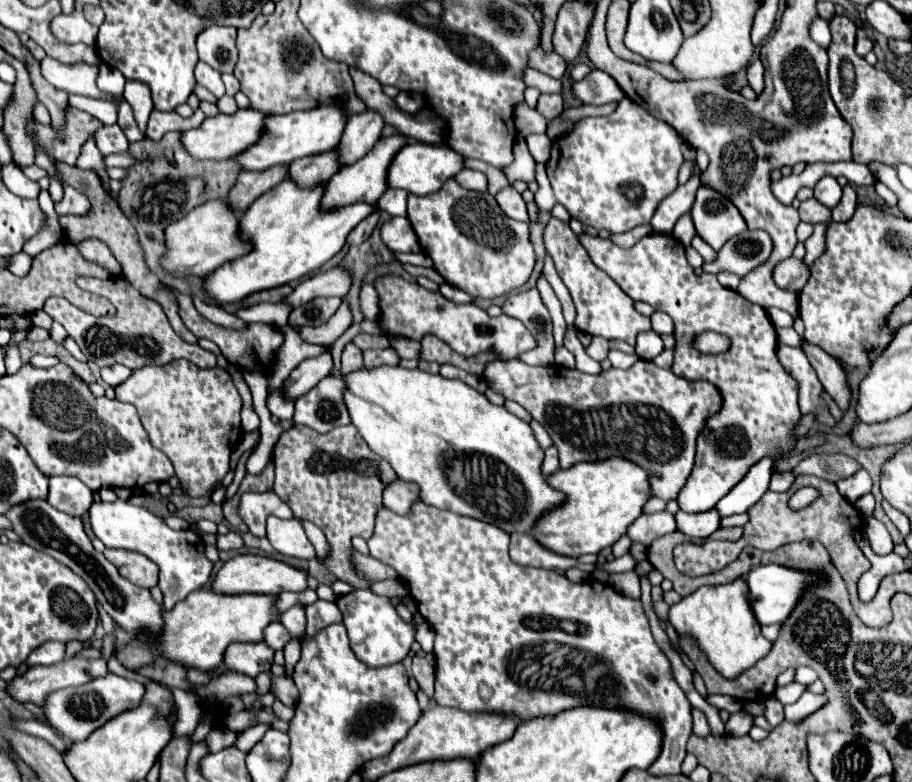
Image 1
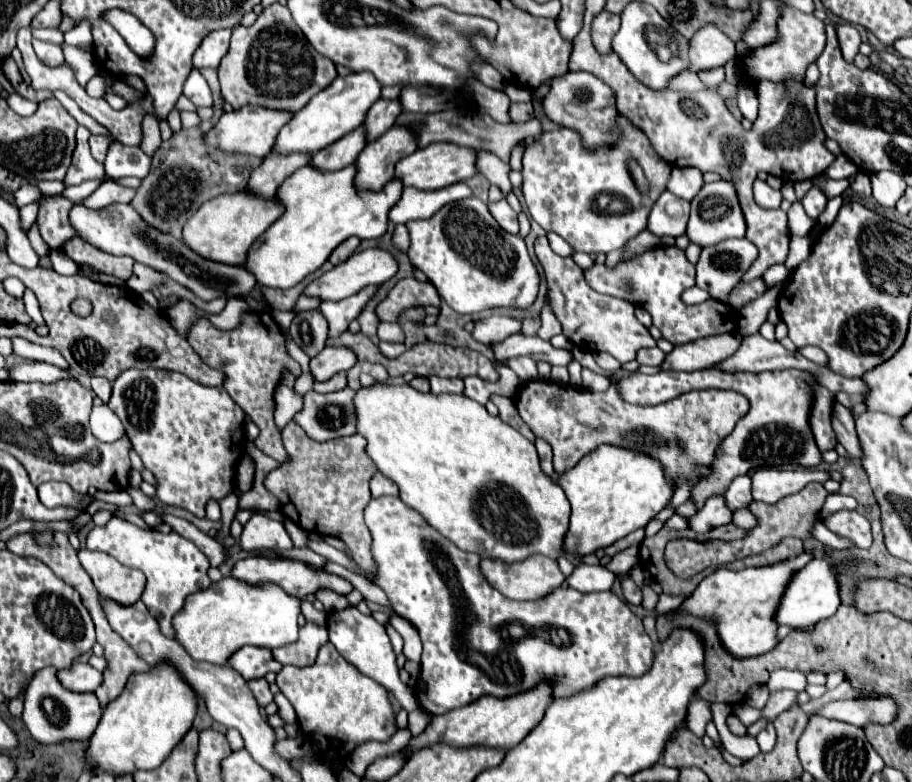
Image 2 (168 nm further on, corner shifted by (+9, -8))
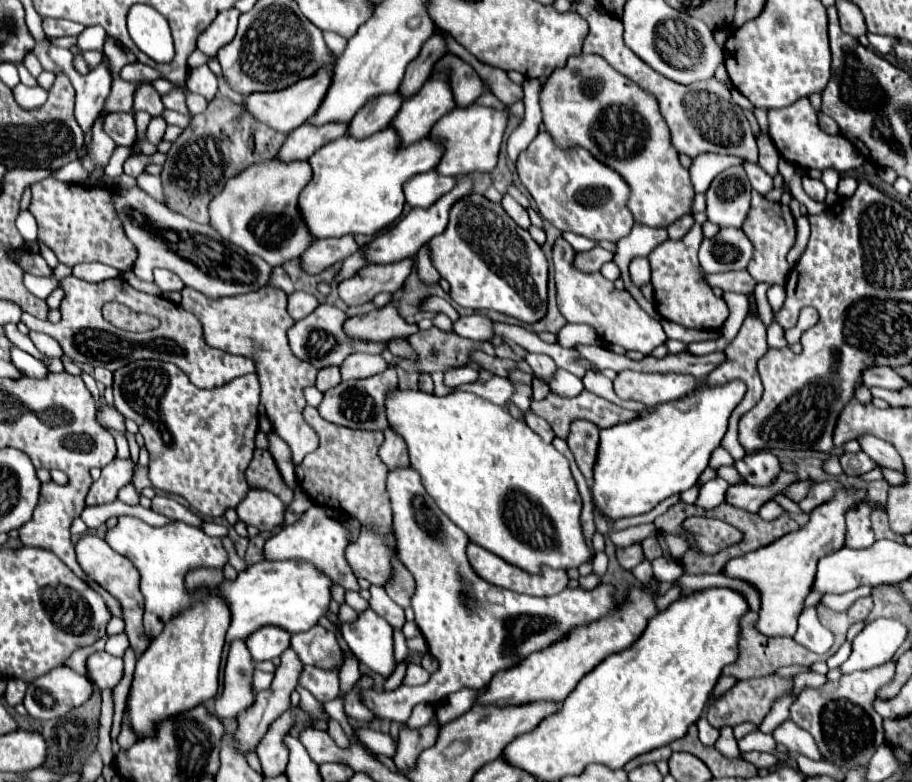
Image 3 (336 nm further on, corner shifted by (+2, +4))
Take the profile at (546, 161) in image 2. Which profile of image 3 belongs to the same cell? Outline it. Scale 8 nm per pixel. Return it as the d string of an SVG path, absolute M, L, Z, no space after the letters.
M542 131L534 137L534 141L528 145L528 149L520 153L516 169L518 169L522 185L534 197L538 213L544 219L548 219L554 227L558 227L560 231L572 231L572 233L588 237L592 241L606 239L612 243L616 243L618 239L622 239L624 235L630 233L630 229L634 225L634 215L630 215L630 211L626 207L626 199L630 195L628 183L622 177L618 177L612 167L606 167L606 163L594 159L594 155L590 151L586 151L584 147L566 147L566 149L558 147L558 143L554 143L552 135L548 131Z

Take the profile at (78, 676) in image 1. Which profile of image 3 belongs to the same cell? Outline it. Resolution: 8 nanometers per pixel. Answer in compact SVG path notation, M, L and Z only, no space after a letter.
M98 651L88 657L86 661L86 675L92 683L96 683L102 689L106 687L116 687L118 681L122 679L122 659L114 657L106 651Z

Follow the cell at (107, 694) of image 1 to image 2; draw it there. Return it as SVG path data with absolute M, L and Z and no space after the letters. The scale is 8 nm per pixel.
M47 667L47 671L39 671L27 689L29 691L25 691L25 707L21 719L35 741L57 743L59 739L89 739L93 735L101 719L101 707L95 693L67 691L57 681L57 671L51 667Z

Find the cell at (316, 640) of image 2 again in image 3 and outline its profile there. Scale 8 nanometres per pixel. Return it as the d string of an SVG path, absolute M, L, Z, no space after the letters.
M314 625L310 631L292 635L290 647L294 647L304 665L334 667L342 661L342 649L338 647L334 633L322 625Z

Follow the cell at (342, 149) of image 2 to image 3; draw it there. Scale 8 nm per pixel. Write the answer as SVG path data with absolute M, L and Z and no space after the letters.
M398 93L378 95L370 99L370 103L366 103L366 107L362 107L358 115L354 115L354 119L348 123L348 135L354 139L364 139L378 129L386 129L392 117L398 113L400 105L402 99L398 97Z

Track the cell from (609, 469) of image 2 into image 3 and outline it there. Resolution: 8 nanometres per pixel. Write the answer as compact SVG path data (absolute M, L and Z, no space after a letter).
M730 381L714 389L708 389L700 383L690 395L678 401L670 401L666 405L652 407L650 413L642 415L640 419L614 425L606 431L602 429L598 457L594 463L594 485L590 489L596 511L604 515L608 521L618 521L624 517L648 513L666 497L672 497L676 493L694 487L700 473L708 467L710 453L720 445L722 435L726 433L728 427L728 417L734 411L734 407L740 403L744 393L746 393L746 385L742 385L740 381Z

